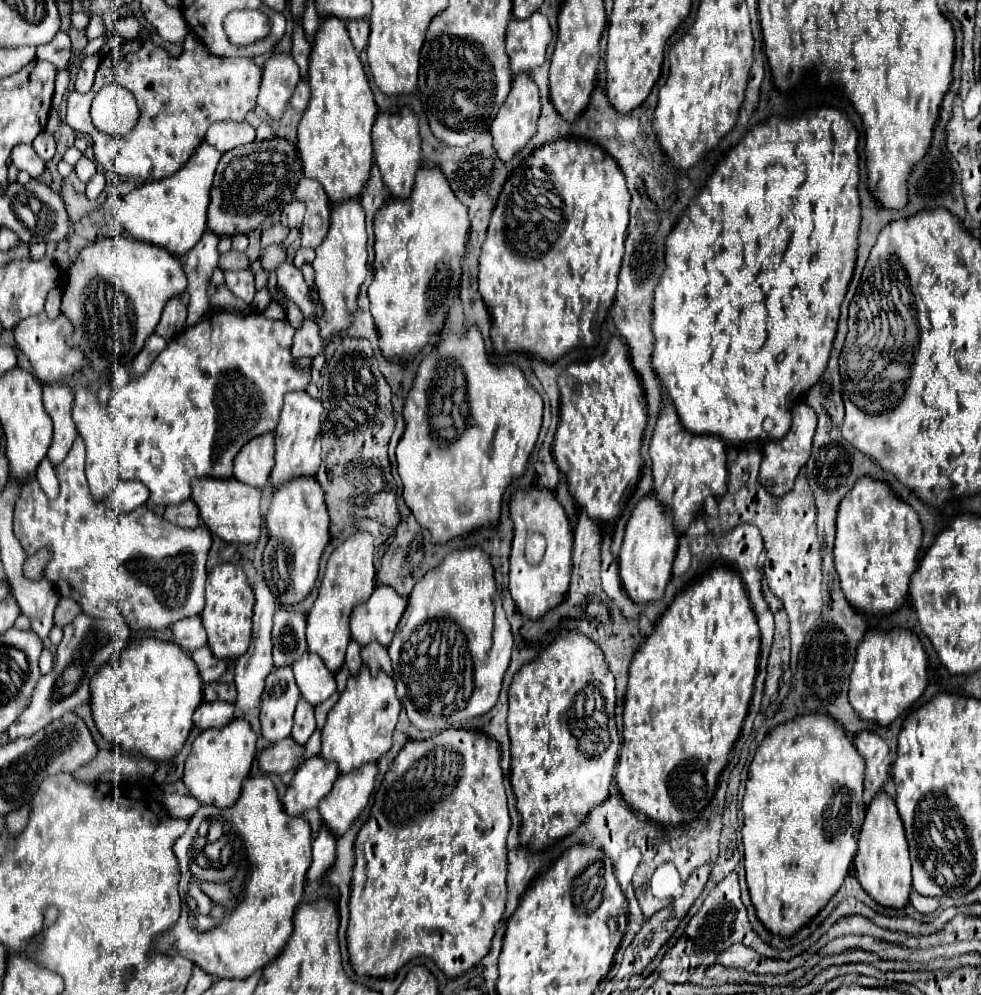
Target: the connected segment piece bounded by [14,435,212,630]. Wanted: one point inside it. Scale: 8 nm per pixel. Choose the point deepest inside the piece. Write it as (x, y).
(100, 555)

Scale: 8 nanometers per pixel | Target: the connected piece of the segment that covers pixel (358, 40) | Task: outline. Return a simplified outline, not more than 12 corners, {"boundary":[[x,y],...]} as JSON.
{"boundary":[[368,20],[346,24],[354,48],[362,52],[370,34]]}

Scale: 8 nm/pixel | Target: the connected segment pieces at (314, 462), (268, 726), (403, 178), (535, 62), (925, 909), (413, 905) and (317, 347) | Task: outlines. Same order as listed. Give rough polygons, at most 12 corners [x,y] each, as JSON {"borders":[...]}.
{"borders":[[[284,395],[270,490],[320,468],[320,400]],[[290,666],[276,668],[260,706],[262,736],[290,736],[300,700]],[[410,108],[378,114],[372,140],[386,188],[410,198],[422,166]],[[542,12],[512,18],[506,54],[512,74],[546,58],[552,30]],[[916,890],[910,894],[910,904],[920,914],[934,914],[940,908],[938,898],[928,898]],[[496,738],[408,740],[358,832],[358,976],[456,978],[506,908]],[[314,320],[294,334],[292,356],[314,358],[322,338]]]}

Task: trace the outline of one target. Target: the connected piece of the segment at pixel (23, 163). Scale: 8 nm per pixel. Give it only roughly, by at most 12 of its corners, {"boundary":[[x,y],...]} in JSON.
{"boundary":[[32,146],[12,150],[12,164],[40,178],[46,164]]}

